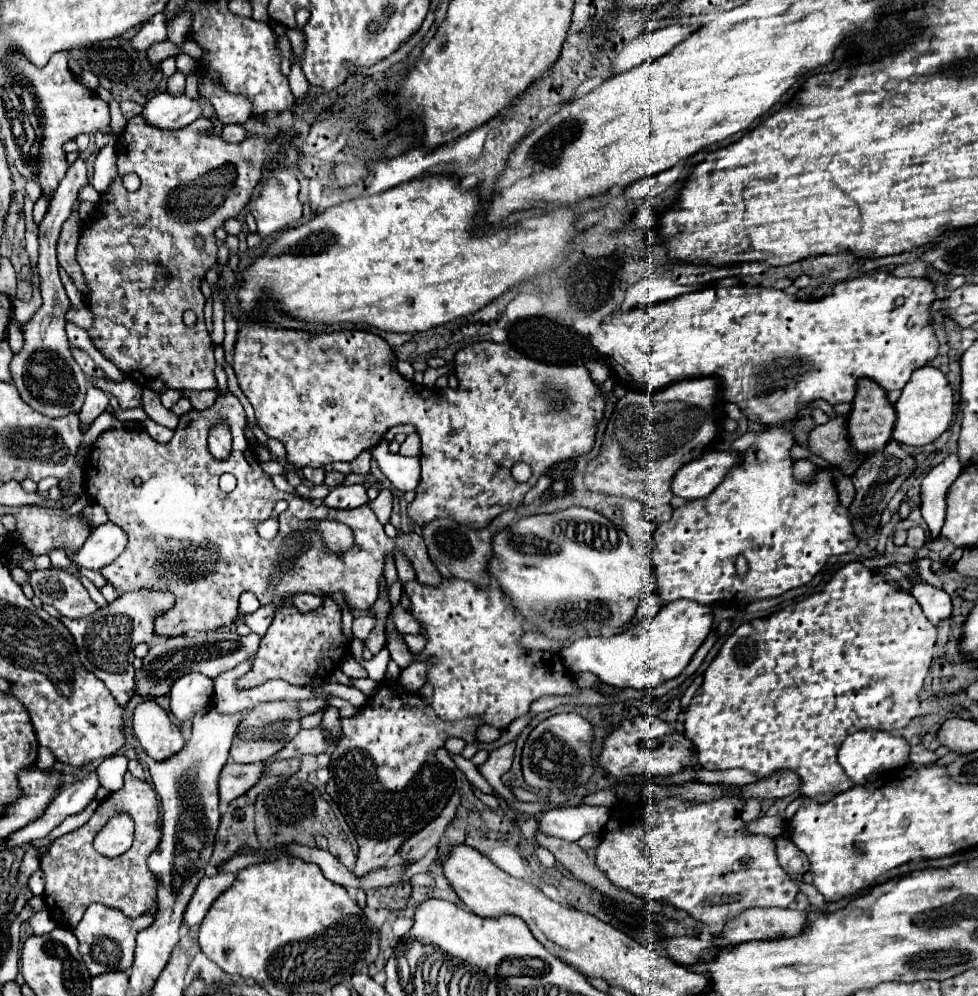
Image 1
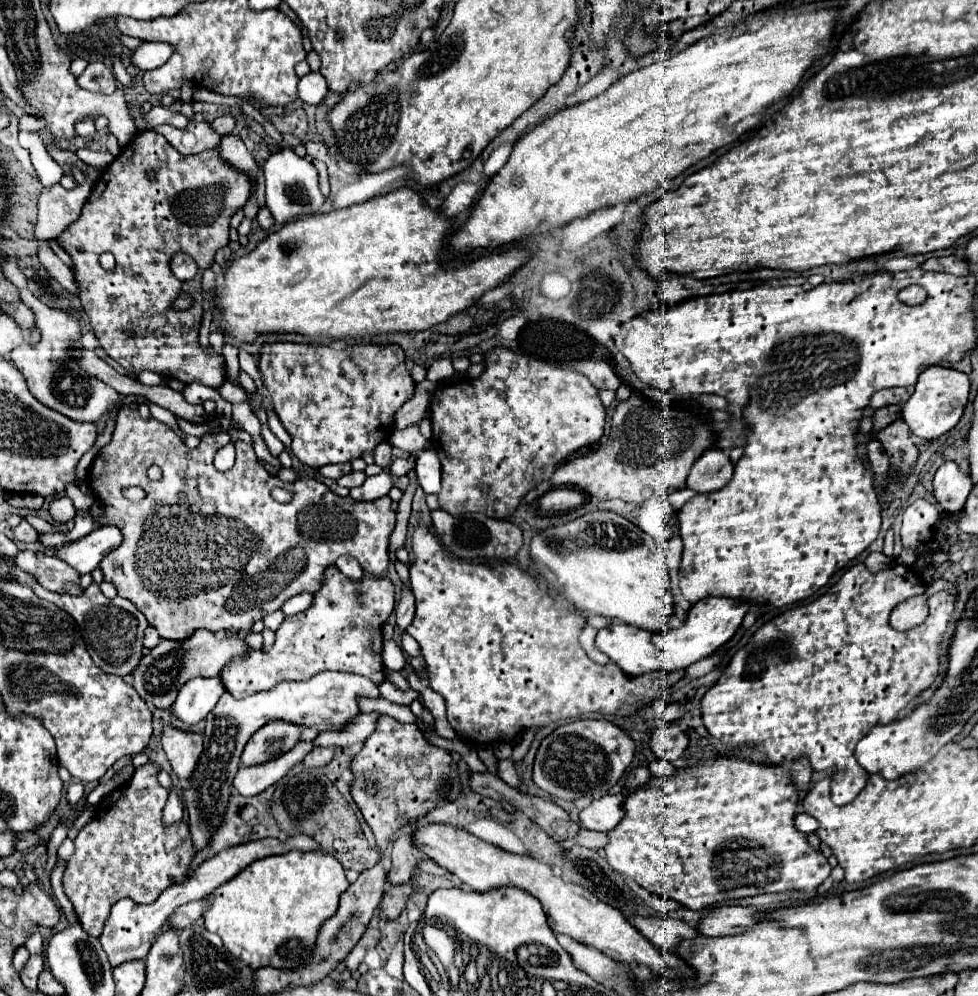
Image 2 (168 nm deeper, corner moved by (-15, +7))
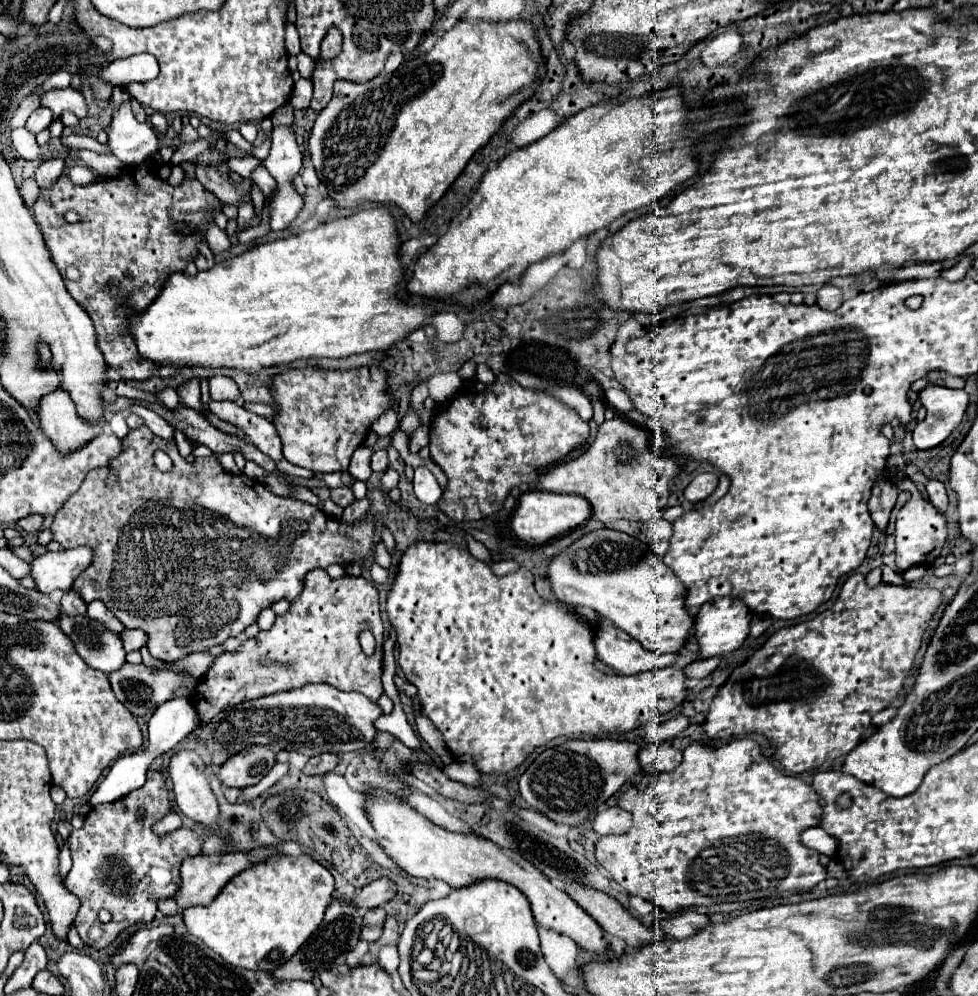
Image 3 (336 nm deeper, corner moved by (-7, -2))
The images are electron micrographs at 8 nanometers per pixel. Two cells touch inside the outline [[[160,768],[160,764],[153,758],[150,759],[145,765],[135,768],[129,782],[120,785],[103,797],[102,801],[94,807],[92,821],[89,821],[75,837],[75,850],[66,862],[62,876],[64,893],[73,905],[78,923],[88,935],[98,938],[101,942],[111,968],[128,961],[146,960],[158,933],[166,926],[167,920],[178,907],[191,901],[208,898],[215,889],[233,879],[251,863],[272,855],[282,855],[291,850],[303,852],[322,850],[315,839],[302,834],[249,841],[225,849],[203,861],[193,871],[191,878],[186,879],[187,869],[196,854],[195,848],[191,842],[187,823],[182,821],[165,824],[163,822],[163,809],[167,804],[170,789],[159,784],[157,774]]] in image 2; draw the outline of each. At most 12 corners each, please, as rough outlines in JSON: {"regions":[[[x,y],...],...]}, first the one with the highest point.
{"regions":[[[153,758],[94,807],[62,887],[99,938],[124,898],[185,882],[187,823],[165,824]],[[308,835],[242,843],[203,861],[151,904],[112,905],[98,940],[111,968],[146,960],[178,907],[251,863],[322,850]]]}

